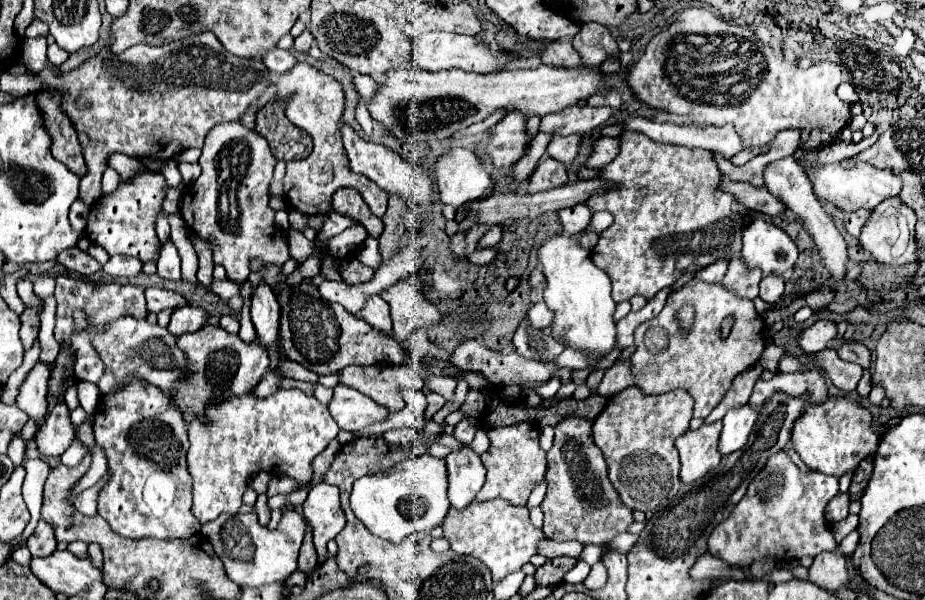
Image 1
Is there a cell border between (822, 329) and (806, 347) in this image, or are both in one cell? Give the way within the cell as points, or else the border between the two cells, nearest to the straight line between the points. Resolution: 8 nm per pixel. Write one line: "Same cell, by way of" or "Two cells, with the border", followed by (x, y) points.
Same cell, by way of (816, 338)

